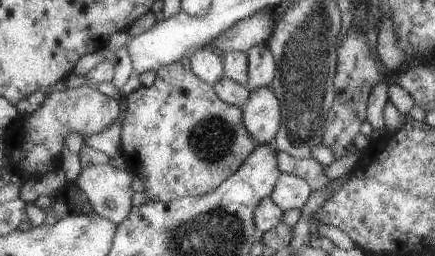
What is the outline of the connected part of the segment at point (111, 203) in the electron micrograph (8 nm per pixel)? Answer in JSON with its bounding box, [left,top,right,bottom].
[77,163,133,224]

